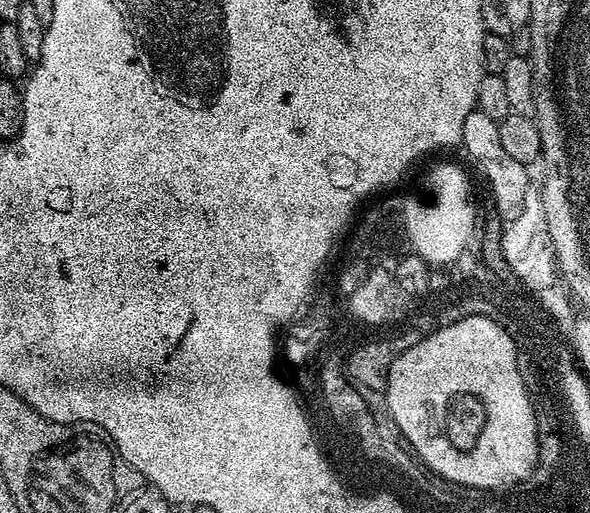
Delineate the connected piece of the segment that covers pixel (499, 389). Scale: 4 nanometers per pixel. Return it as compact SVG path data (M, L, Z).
M470 319L460 323L457 327L449 327L446 331L441 331L436 338L428 339L423 346L416 347L416 350L409 351L408 355L396 363L395 371L392 371L391 402L392 411L395 411L396 419L400 420L400 425L407 431L409 439L412 439L416 447L423 452L425 459L428 459L428 469L432 470L436 476L443 471L441 480L461 483L467 489L473 489L477 484L507 483L508 480L520 478L531 467L533 455L535 454L535 435L533 435L532 415L537 411L534 408L534 399L526 399L520 383L520 374L516 374L515 368L518 365L518 356L508 348L504 340L503 332L499 327L495 327L494 321L490 319Z

